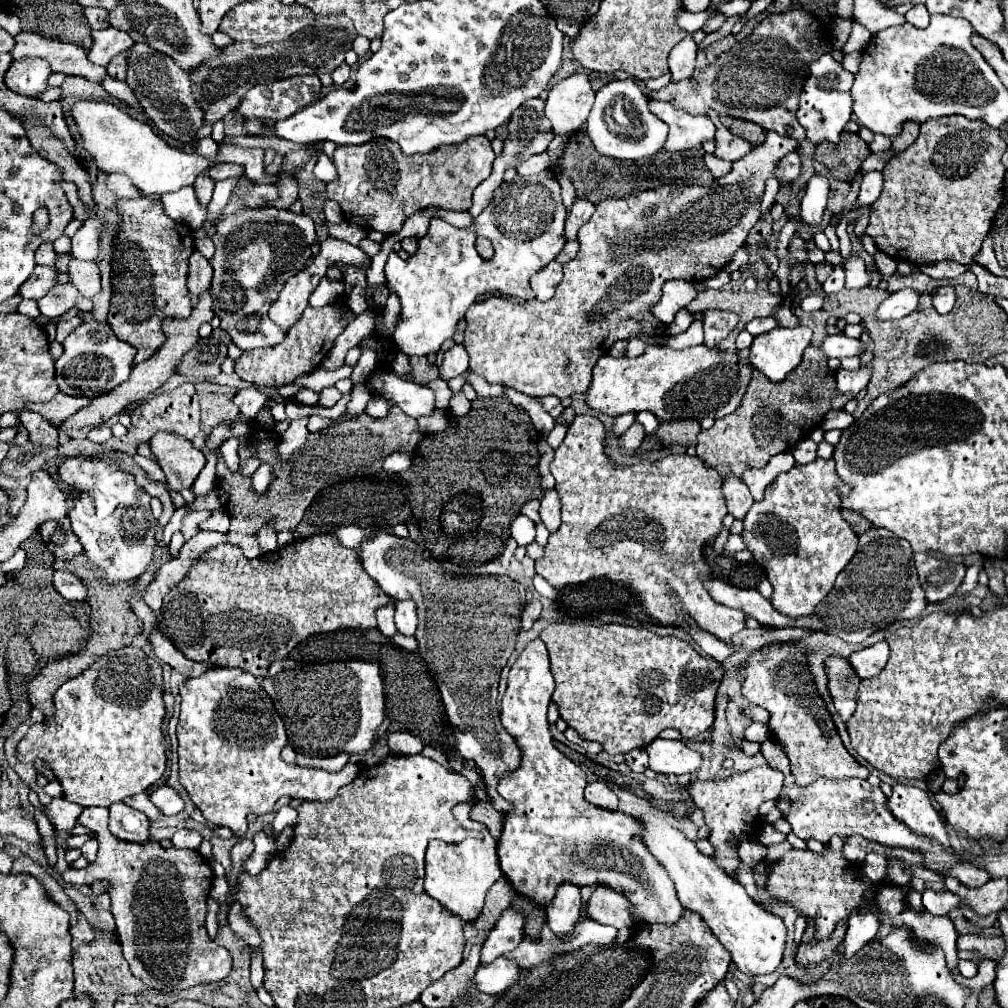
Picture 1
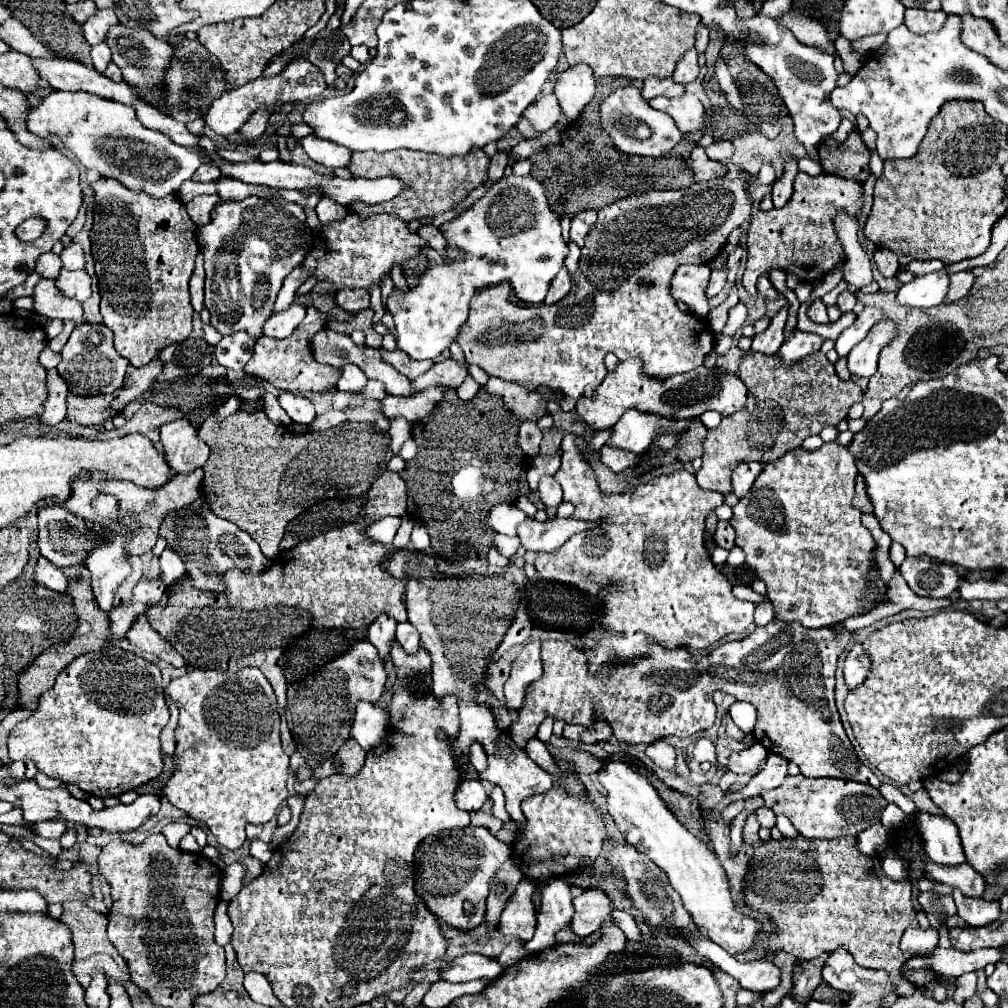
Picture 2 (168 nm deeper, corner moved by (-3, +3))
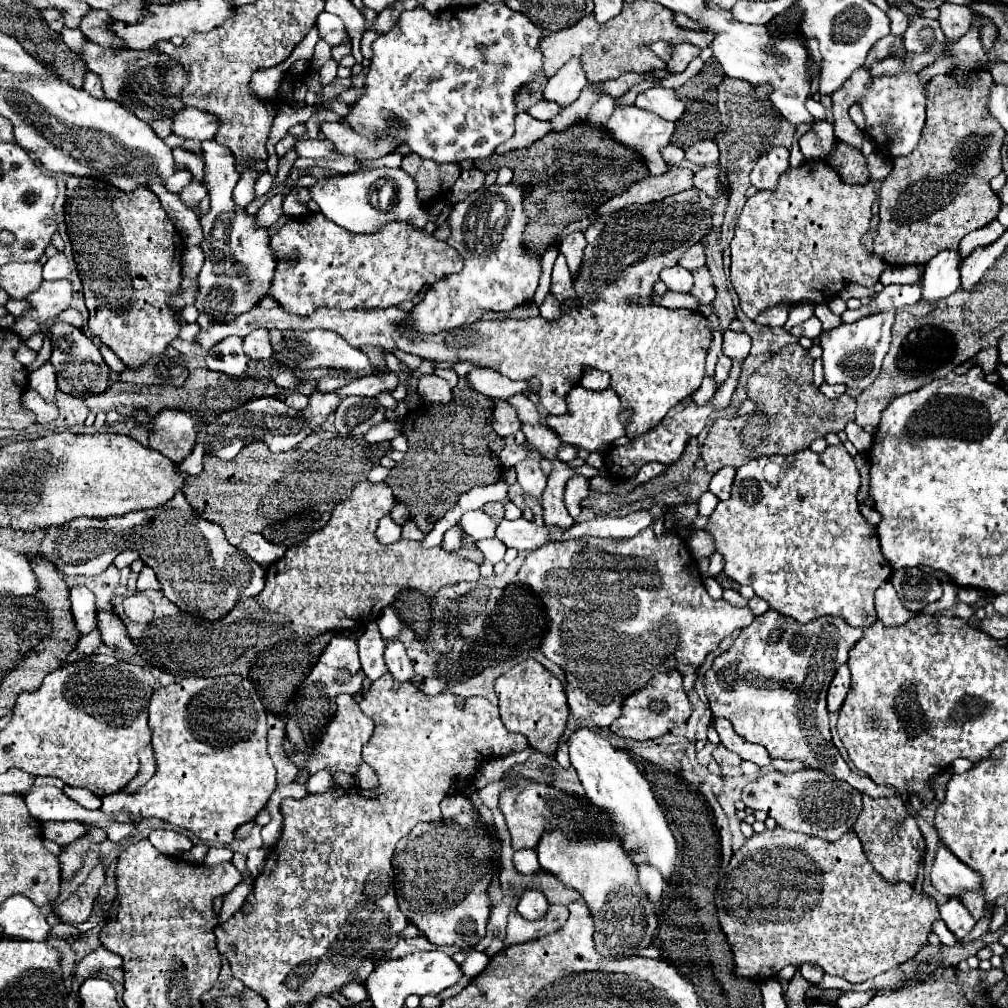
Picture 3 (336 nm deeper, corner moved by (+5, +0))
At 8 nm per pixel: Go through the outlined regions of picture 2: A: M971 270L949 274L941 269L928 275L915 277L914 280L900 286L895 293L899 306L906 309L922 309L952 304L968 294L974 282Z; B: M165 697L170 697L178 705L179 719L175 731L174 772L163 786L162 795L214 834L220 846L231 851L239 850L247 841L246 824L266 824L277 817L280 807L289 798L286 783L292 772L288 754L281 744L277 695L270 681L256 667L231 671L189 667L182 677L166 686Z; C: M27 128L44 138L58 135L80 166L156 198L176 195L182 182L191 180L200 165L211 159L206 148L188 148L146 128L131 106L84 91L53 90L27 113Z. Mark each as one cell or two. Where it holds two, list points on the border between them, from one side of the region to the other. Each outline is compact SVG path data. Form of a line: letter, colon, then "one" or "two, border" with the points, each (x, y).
A: two, border (949, 274), (948, 286), (942, 300), (943, 302)
B: one
C: one

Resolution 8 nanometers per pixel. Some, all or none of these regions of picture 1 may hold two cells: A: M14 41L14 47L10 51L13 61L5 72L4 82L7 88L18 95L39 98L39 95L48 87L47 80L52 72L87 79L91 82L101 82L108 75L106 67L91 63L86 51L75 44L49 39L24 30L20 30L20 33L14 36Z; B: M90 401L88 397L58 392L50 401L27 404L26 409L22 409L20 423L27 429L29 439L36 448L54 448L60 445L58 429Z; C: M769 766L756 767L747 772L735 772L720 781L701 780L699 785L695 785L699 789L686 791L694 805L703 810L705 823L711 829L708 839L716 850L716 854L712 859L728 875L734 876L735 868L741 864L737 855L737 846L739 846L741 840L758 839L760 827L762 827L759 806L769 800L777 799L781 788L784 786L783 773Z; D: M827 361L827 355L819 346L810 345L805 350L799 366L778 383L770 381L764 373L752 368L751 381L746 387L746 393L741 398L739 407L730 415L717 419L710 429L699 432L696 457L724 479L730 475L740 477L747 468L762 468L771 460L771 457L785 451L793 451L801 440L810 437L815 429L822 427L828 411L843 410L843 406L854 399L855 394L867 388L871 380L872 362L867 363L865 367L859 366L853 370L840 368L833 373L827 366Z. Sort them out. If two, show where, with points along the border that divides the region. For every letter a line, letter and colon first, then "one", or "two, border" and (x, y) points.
A: two, border (13, 60), (27, 56), (40, 57), (48, 62), (52, 71)
B: two, border (26, 408), (38, 412), (58, 428)
C: one
D: two, border (835, 373), (837, 389), (842, 393), (849, 391), (854, 394)

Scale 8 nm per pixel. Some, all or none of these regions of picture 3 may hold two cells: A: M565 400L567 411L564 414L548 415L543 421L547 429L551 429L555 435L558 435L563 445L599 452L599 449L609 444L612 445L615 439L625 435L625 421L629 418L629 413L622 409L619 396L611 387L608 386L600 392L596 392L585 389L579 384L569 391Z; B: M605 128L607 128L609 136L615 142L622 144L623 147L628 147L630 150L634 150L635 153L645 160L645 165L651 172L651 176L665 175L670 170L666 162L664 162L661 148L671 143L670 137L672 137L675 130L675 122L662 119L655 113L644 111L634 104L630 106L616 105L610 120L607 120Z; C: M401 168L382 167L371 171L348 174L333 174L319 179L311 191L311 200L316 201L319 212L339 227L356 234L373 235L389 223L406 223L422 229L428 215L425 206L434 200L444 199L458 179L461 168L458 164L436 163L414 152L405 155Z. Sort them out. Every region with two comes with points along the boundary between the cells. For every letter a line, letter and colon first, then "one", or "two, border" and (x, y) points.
A: one
B: one
C: two, border (400, 168), (415, 180), (416, 196), (424, 206)

